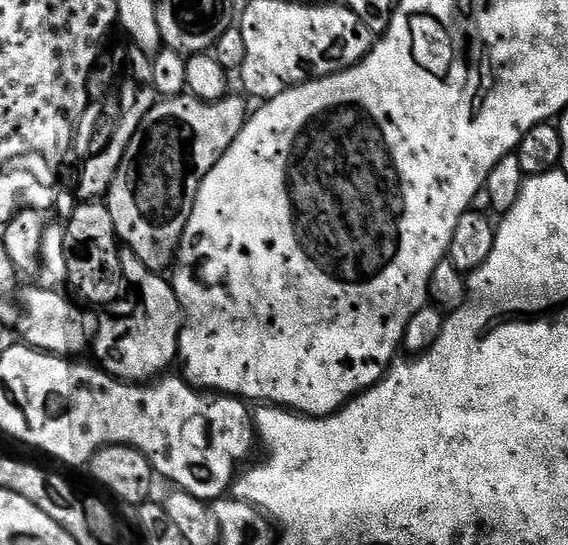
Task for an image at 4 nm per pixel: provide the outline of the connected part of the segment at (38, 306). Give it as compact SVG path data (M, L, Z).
M37 285L21 287L20 313L16 327L16 333L22 337L19 339L33 350L42 350L46 354L55 354L61 358L85 355L82 353L85 350L87 353L88 350L88 326L86 330L86 322L77 310L79 307L69 297L66 299L61 289Z

